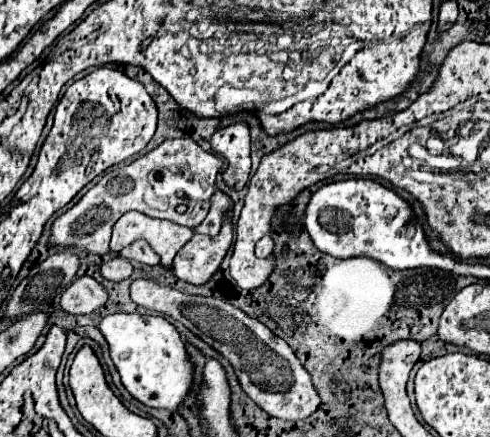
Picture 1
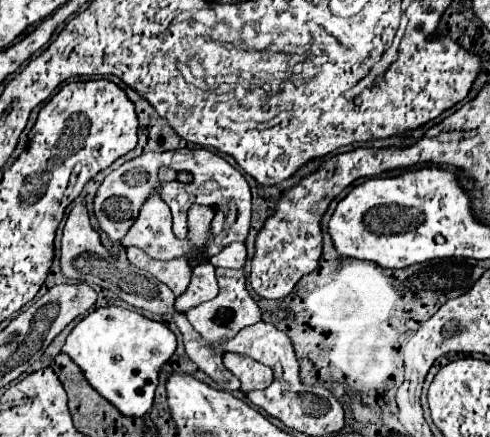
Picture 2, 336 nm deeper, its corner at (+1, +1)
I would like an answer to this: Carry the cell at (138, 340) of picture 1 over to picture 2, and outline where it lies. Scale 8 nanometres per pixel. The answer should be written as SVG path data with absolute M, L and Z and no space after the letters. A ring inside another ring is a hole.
M107 306L77 322L61 352L81 368L85 380L101 398L117 406L123 416L141 418L151 410L159 368L173 356L175 346L175 334L165 324L127 308Z

